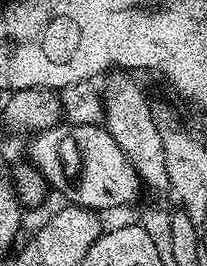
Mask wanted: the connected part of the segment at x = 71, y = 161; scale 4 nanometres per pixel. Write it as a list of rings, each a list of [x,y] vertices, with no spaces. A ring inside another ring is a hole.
[[[66,123],[64,126],[48,128],[45,132],[38,132],[29,144],[28,163],[40,172],[46,185],[66,196],[69,204],[77,204],[81,208],[125,208],[137,200],[137,195],[143,191],[143,183],[137,176],[135,166],[131,164],[118,142],[111,136],[107,128],[100,125],[77,125]]]

